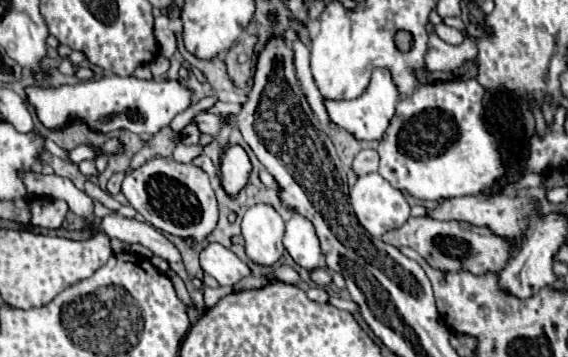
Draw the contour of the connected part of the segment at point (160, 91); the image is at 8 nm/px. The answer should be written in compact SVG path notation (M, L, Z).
M109 74L99 80L89 80L61 88L27 88L27 102L35 106L39 120L47 128L61 128L71 118L85 120L97 132L131 130L135 134L157 134L161 128L191 106L191 90L181 80L139 80L135 76Z

